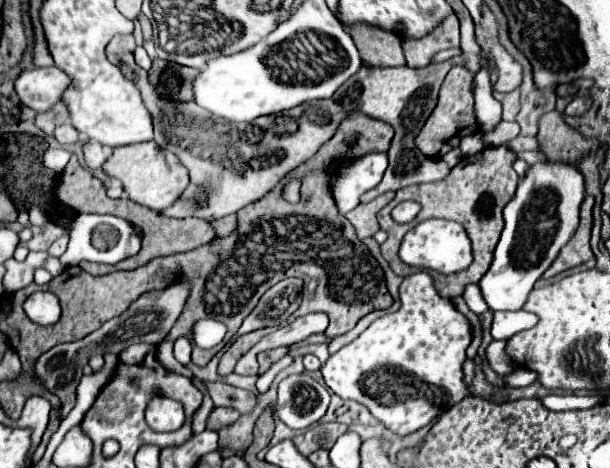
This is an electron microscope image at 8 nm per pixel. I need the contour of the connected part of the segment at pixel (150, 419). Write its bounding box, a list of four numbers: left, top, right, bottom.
[146,397,184,431]

